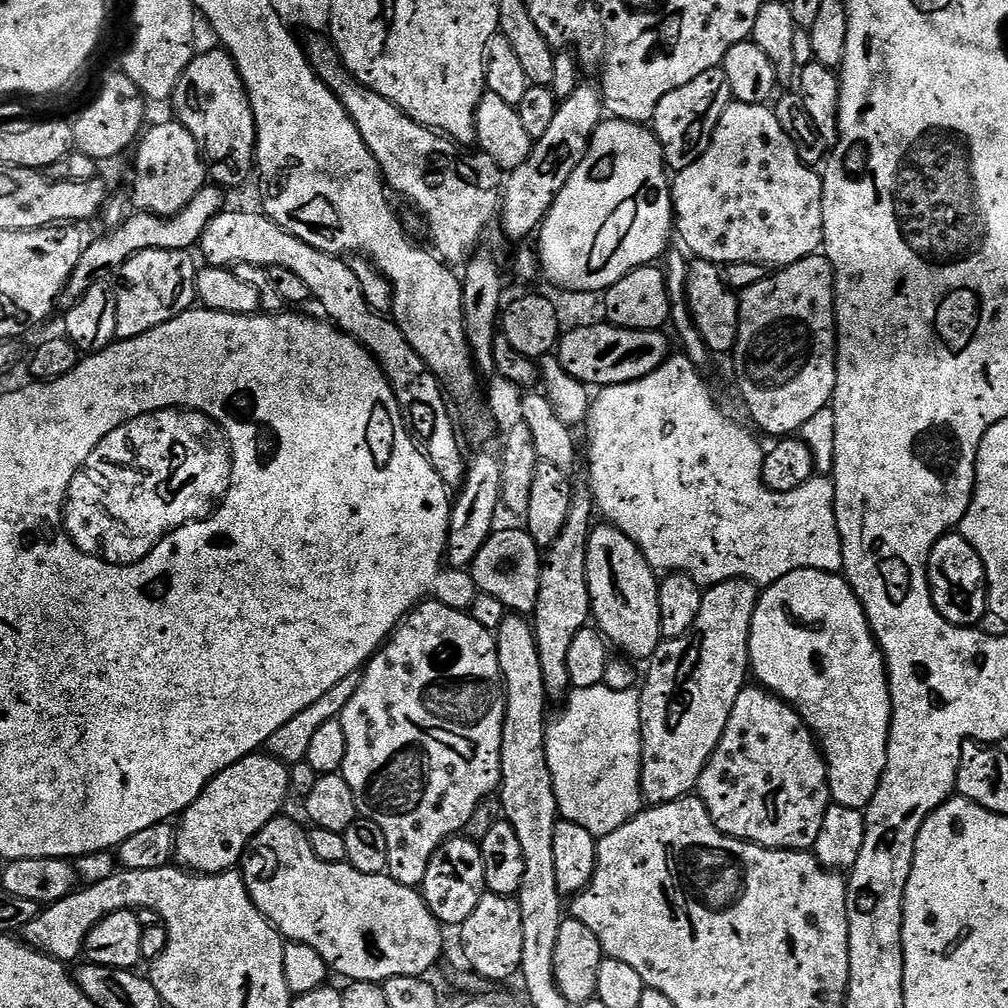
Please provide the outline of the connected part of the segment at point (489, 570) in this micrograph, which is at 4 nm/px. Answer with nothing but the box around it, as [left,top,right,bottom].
[470,527,542,614]

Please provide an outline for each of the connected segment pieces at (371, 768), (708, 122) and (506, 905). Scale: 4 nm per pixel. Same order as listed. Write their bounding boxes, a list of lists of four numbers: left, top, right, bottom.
[[338,598,504,889],[650,67,733,173],[459,894,522,982]]

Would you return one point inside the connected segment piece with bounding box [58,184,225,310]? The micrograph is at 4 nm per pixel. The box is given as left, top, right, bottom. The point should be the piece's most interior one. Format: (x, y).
(141, 231)

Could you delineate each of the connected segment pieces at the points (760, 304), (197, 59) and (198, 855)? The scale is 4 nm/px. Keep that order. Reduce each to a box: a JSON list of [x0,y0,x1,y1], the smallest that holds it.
[[730,254,836,438],[170,50,256,189],[175,754,290,876]]

